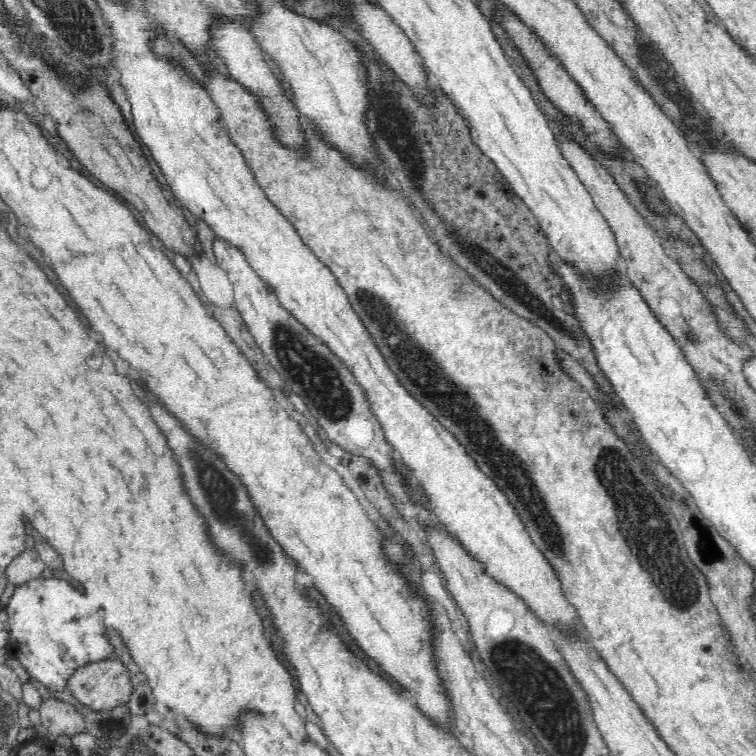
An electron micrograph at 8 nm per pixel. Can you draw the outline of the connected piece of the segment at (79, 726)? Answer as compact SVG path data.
M55 698L46 699L39 708L41 735L49 740L73 737L85 731L83 716L70 703Z

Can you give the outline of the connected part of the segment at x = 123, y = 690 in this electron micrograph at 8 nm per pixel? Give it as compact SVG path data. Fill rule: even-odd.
M117 658L78 667L66 685L78 702L96 711L126 704L132 692L129 670Z

